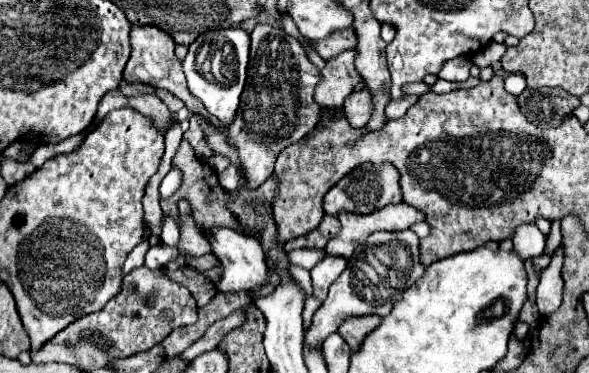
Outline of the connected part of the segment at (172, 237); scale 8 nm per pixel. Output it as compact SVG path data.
M164 216L164 220L162 220L162 234L160 234L160 240L164 242L164 244L178 244L178 236L180 236L180 232L178 232L178 224L176 224L176 220L174 218L170 218L170 216Z

